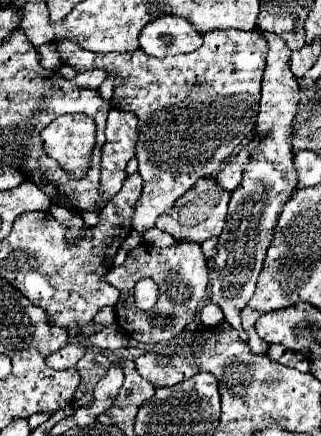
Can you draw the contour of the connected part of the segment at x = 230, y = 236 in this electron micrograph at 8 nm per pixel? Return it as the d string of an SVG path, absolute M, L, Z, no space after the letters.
M260 32L260 34L268 42L266 70L264 70L264 78L262 78L262 100L260 100L260 112L258 112L258 120L256 120L256 134L260 134L264 138L264 142L258 146L256 152L252 152L252 158L250 158L250 162L244 170L244 176L242 176L242 184L236 188L236 192L232 192L232 200L230 200L230 206L228 206L228 220L226 220L226 226L224 226L220 238L218 238L218 254L214 256L214 268L212 268L212 274L210 274L212 302L216 302L222 308L222 312L226 316L226 322L230 326L234 326L234 330L244 340L248 340L248 332L242 328L240 312L254 294L256 278L262 270L264 254L266 254L266 248L272 240L272 230L276 226L278 214L280 214L284 202L292 196L294 186L296 186L296 170L294 170L294 154L292 154L290 136L292 136L292 122L294 122L298 102L300 102L300 86L298 86L296 76L290 70L292 50L288 50L288 44L278 34L264 34L264 32Z

